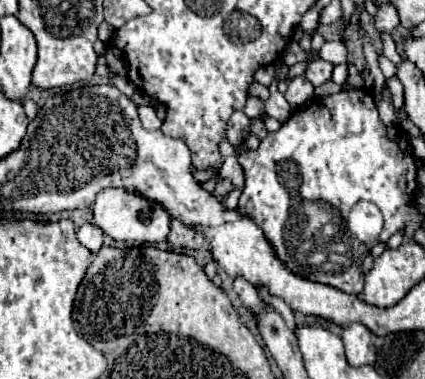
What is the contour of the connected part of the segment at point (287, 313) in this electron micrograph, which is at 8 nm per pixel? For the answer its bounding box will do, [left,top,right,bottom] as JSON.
[258,288,296,332]

